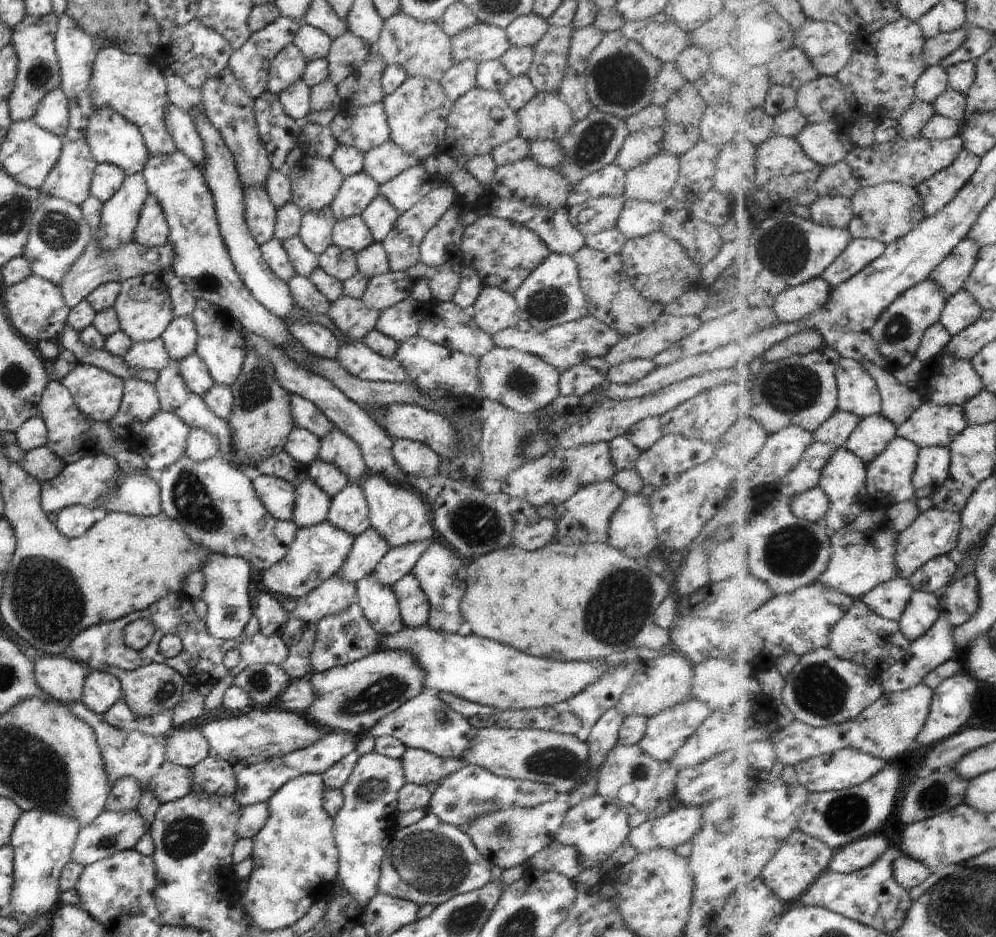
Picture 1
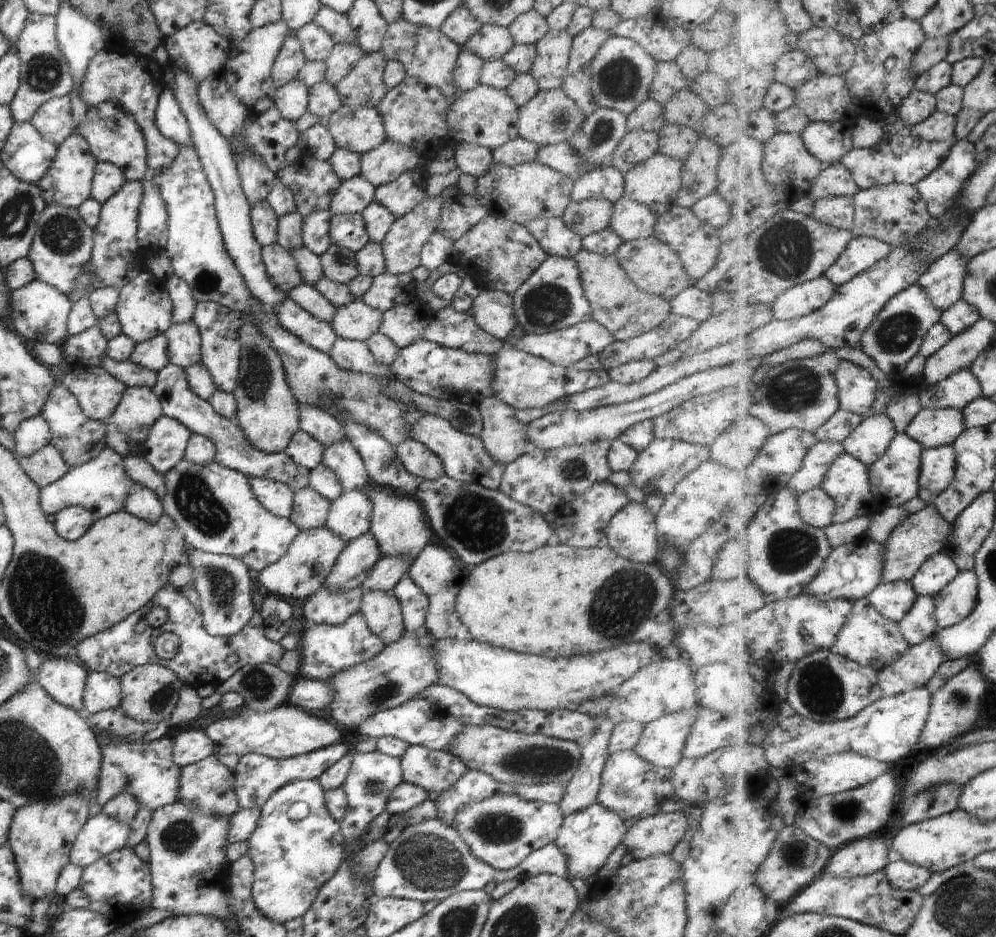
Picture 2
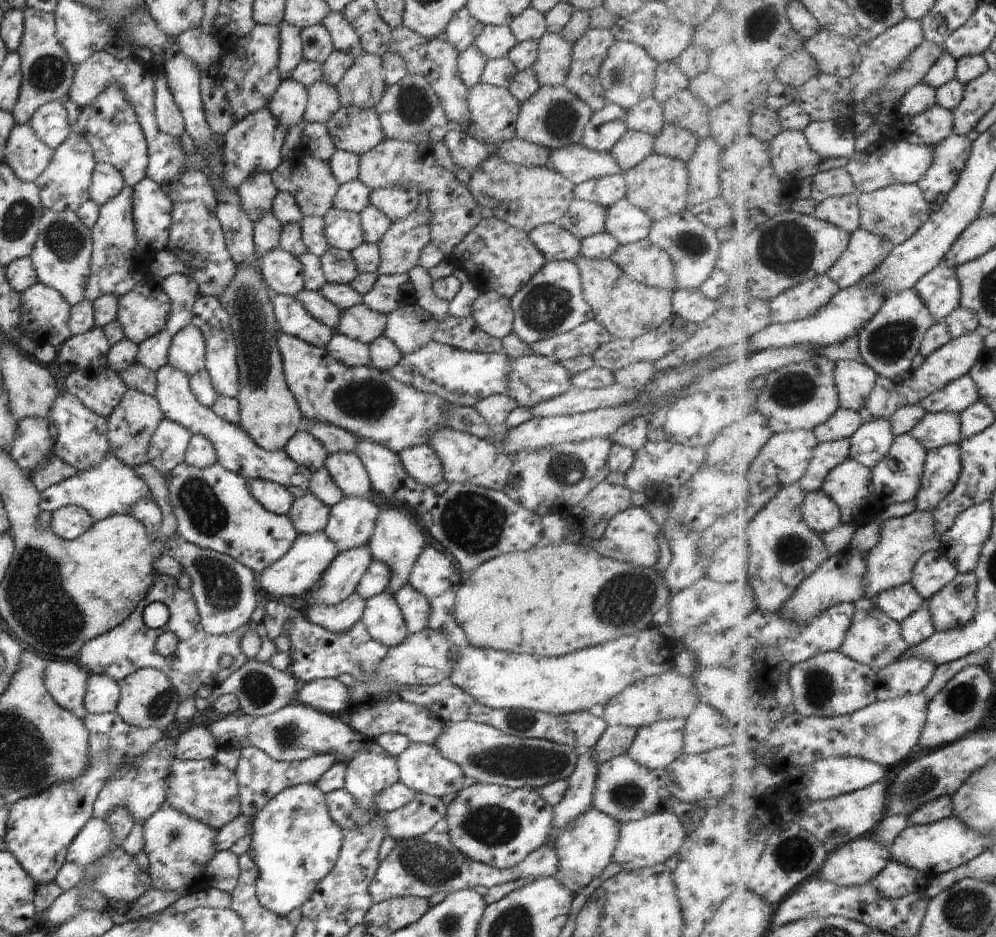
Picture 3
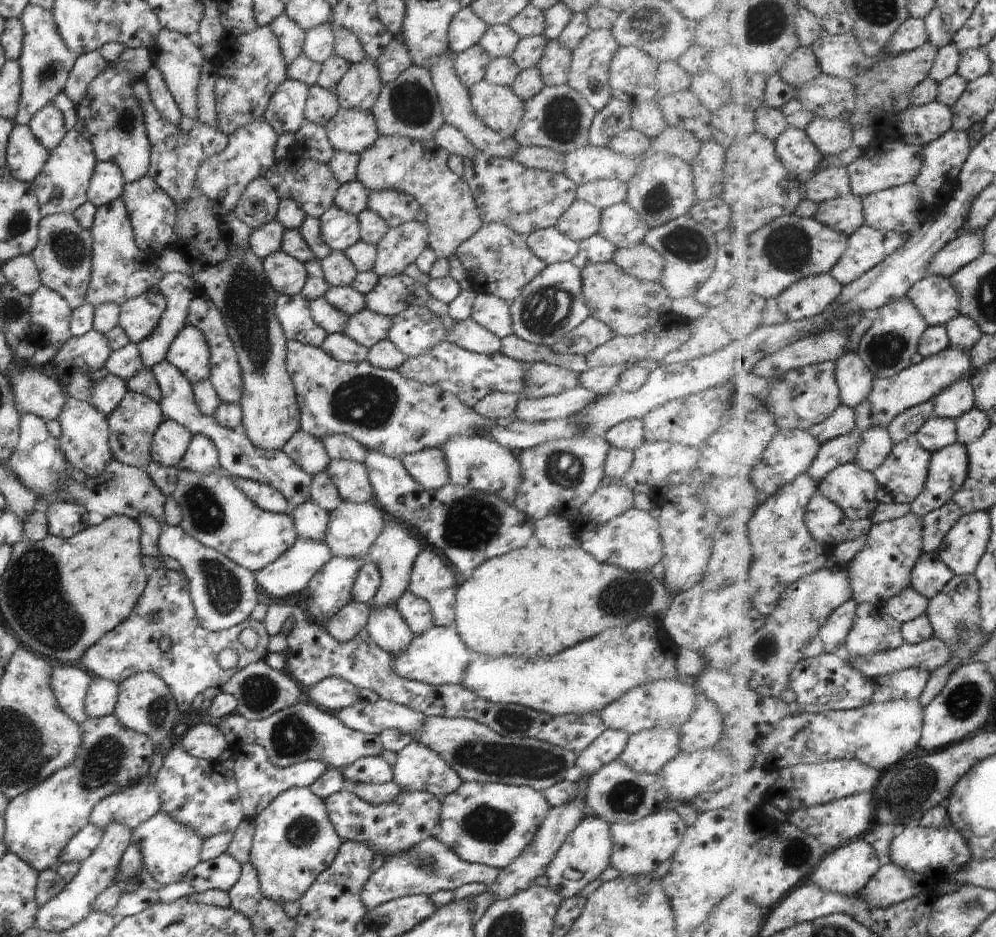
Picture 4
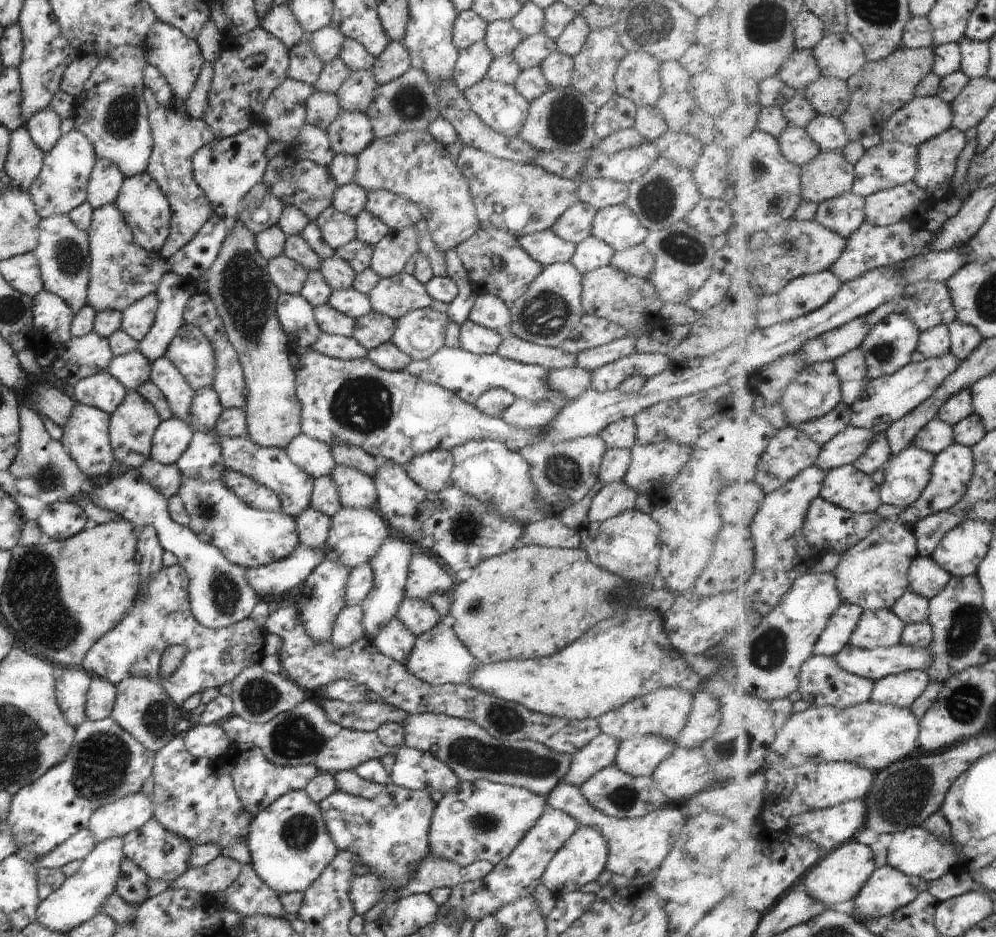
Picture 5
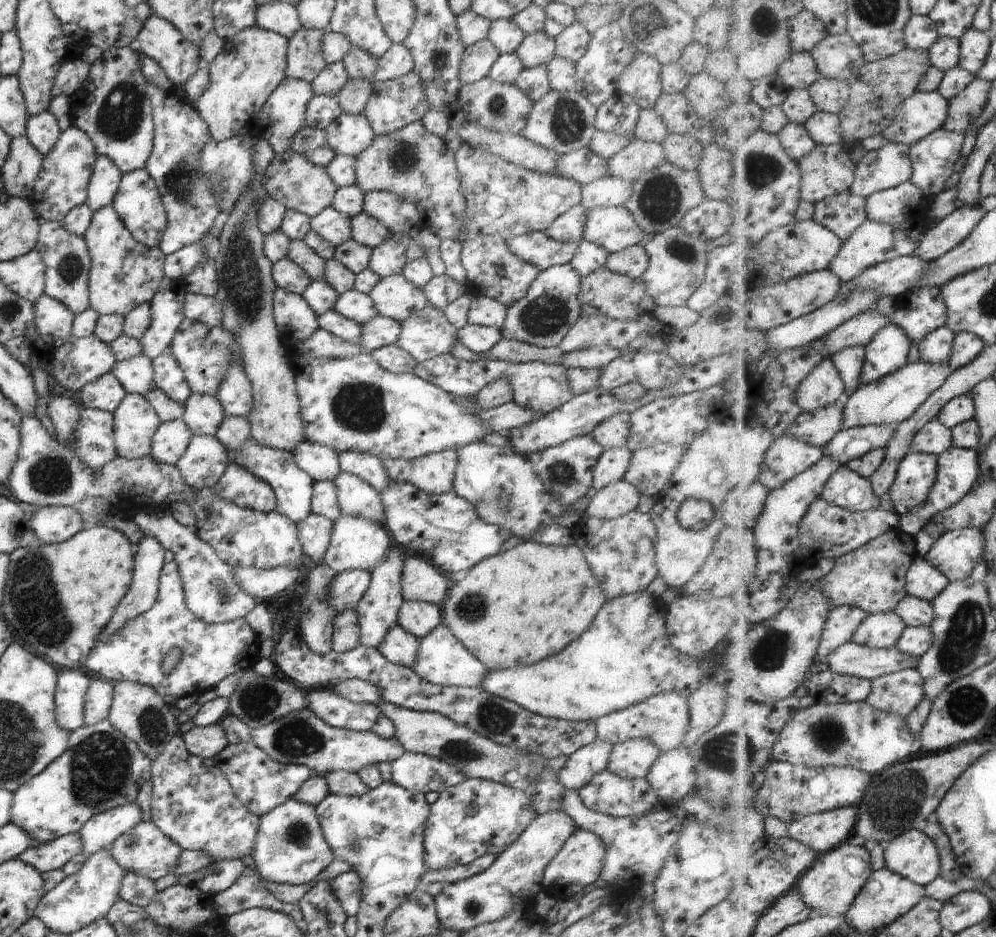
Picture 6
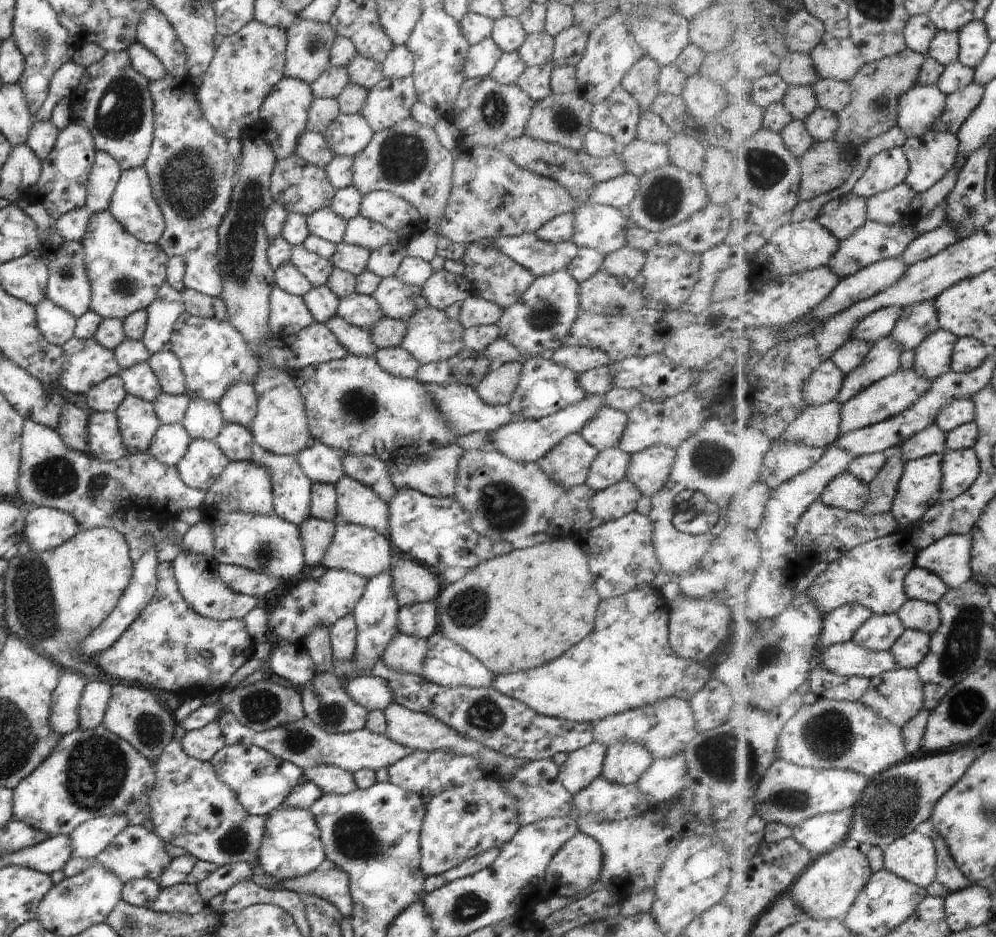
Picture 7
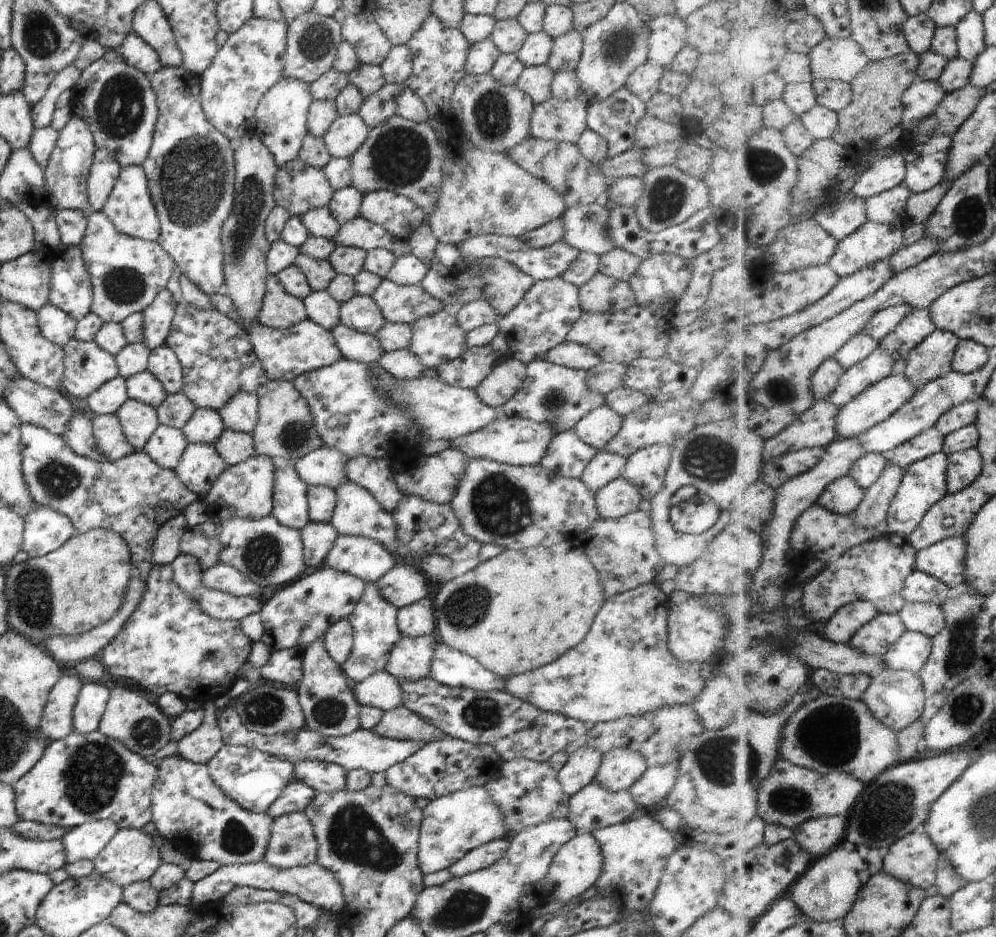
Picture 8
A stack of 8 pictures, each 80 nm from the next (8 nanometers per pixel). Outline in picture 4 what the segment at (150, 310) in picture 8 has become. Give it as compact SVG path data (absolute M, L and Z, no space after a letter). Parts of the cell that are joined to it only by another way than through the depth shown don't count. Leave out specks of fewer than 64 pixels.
M183 273L165 274L157 284L157 287L166 299L165 309L163 310L162 316L159 318L158 324L150 333L150 336L142 339L142 342L137 343L142 362L148 370L155 364L165 360L167 350L170 348L172 341L177 337L179 330L182 330L182 327L187 324L187 312L191 300L200 293L197 282Z

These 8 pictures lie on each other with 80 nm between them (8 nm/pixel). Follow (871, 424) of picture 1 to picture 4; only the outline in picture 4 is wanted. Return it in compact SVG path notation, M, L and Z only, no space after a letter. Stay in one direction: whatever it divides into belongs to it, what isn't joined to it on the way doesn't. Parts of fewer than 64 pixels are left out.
M889 429L863 431L863 443L855 462L867 471L874 472L885 464L895 445Z

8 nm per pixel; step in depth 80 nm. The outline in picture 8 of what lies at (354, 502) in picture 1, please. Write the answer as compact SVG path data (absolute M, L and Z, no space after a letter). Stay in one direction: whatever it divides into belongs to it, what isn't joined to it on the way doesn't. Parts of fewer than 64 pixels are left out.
M348 535L337 537L325 559L326 567L353 574L368 584L382 578L397 563L378 541Z

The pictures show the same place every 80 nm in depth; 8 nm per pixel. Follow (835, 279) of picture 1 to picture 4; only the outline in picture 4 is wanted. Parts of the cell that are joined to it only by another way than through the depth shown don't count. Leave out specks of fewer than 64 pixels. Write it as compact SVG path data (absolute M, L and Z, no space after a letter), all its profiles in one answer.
M866 224L849 238L845 257L831 273L844 286L851 285L903 249L911 238L910 233L899 234Z

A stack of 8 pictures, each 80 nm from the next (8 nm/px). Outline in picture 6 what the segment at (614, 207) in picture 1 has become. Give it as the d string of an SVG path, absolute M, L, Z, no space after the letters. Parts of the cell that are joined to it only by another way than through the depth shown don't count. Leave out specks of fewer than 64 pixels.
M581 204L573 206L555 218L554 222L543 231L555 241L578 244L583 240L586 213L587 210Z

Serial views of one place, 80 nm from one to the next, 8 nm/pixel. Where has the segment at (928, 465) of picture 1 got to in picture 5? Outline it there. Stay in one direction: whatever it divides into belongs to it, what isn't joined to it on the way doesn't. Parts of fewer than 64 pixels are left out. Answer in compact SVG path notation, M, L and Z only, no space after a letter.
M958 442L954 443L949 449L937 455L937 461L933 468L933 481L921 496L921 500L902 511L899 518L917 528L921 520L954 508L966 496L974 480L975 472L976 463L973 448Z

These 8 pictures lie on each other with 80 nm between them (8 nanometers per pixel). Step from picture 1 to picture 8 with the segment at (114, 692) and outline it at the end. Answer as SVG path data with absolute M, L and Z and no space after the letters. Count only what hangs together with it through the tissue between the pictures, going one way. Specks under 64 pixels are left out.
M98 682L82 685L74 705L72 730L85 735L94 732L107 707L110 691Z

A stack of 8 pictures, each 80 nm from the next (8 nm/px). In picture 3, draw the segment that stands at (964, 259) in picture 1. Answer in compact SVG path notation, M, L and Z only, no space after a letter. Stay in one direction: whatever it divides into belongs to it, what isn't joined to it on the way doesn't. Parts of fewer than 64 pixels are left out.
M944 260L932 272L926 274L917 288L918 294L922 294L922 298L934 312L937 323L945 322L950 314L962 308L963 289L958 268L950 266L948 260Z

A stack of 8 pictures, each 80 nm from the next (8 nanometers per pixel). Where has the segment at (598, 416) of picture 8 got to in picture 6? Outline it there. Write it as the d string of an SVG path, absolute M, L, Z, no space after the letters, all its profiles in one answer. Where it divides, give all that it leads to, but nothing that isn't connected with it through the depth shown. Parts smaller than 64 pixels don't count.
M619 412L597 424L597 427L594 427L588 435L605 449L625 447L631 425L630 422L628 413Z

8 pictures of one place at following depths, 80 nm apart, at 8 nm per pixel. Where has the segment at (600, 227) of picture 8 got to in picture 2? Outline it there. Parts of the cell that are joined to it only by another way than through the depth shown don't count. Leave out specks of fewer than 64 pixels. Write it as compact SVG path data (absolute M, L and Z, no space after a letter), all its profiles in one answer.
M623 197L614 203L609 228L614 230L624 243L653 236L656 222L658 214L654 214L648 206Z

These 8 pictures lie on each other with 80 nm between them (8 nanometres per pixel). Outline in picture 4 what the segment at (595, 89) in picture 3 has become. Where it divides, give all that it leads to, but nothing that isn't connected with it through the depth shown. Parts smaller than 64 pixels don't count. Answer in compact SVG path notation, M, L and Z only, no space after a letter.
M592 29L571 53L571 69L567 84L582 94L596 111L602 110L612 98L608 73L610 63L619 47L610 29Z

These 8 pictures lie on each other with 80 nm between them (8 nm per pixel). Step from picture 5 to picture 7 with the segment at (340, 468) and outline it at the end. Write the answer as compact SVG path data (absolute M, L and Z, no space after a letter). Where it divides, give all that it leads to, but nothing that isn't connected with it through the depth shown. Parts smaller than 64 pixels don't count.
M342 477L335 484L337 494L337 516L334 524L350 523L374 529L378 534L388 538L391 530L388 505L371 489L350 477Z

